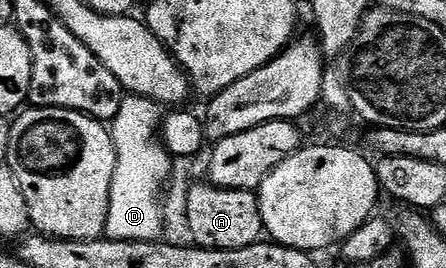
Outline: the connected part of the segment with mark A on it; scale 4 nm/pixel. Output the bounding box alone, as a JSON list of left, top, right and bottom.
[186,185,263,249]

